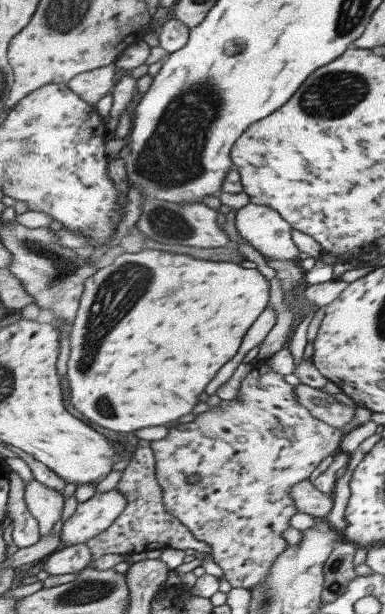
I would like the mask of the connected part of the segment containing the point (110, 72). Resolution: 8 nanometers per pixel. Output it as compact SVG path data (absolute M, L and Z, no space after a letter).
M115 64L89 72L82 72L68 80L66 85L83 100L95 106L105 94L113 92L115 87Z

